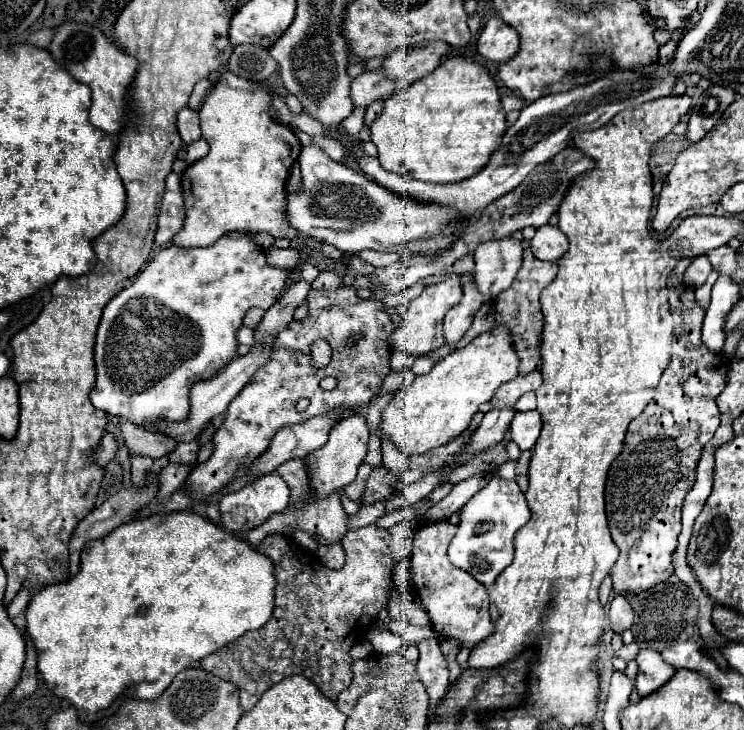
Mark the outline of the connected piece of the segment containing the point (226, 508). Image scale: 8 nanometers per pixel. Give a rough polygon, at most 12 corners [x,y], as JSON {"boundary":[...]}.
{"boundary":[[276,472],[218,504],[230,532],[248,532],[290,502]]}

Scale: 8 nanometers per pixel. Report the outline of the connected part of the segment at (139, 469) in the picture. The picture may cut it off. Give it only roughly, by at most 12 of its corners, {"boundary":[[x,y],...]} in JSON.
{"boundary":[[138,456],[132,462],[132,482],[142,486],[148,468],[152,468],[154,458]]}

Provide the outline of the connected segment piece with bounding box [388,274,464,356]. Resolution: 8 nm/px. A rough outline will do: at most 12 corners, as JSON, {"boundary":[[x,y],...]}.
{"boundary":[[444,274],[408,304],[392,348],[422,356],[444,342],[462,274]]}

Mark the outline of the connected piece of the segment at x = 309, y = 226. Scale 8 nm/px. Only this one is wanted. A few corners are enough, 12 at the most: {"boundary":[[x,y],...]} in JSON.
{"boundary":[[302,148],[294,230],[340,252],[438,254],[458,218]]}

